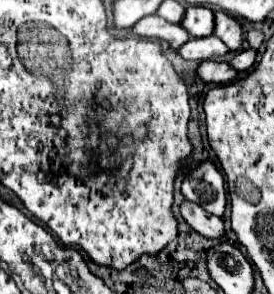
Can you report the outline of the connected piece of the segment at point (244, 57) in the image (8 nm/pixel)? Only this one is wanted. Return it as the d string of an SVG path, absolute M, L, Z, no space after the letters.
M247 49L247 51L239 51L239 53L231 59L231 65L237 67L239 71L247 71L247 69L253 67L255 59L257 59L257 51L255 51L255 49Z

